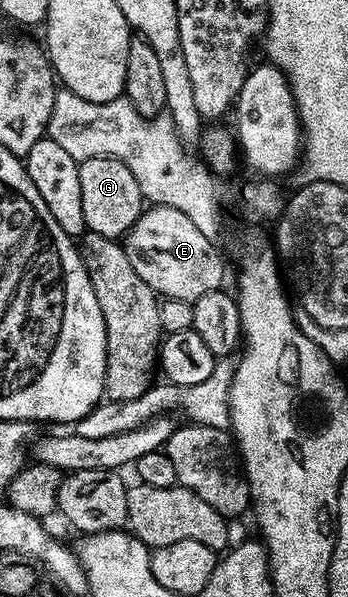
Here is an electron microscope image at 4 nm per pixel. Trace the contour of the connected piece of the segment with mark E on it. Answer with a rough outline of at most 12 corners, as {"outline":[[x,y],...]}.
{"outline":[[153,204],[122,240],[160,298],[194,301],[224,260],[182,210]]}

